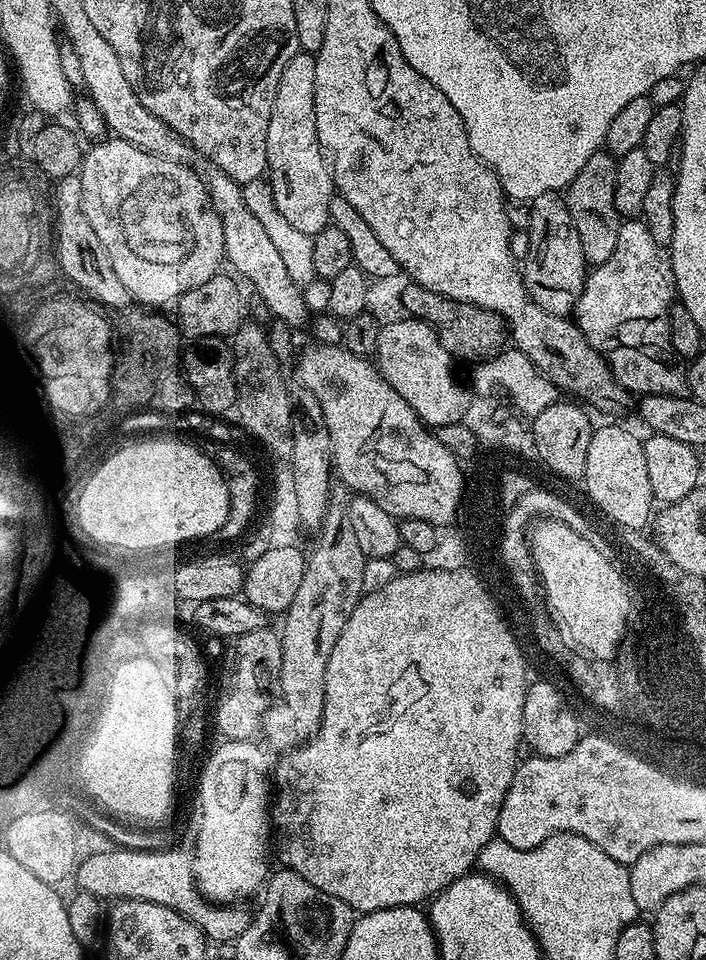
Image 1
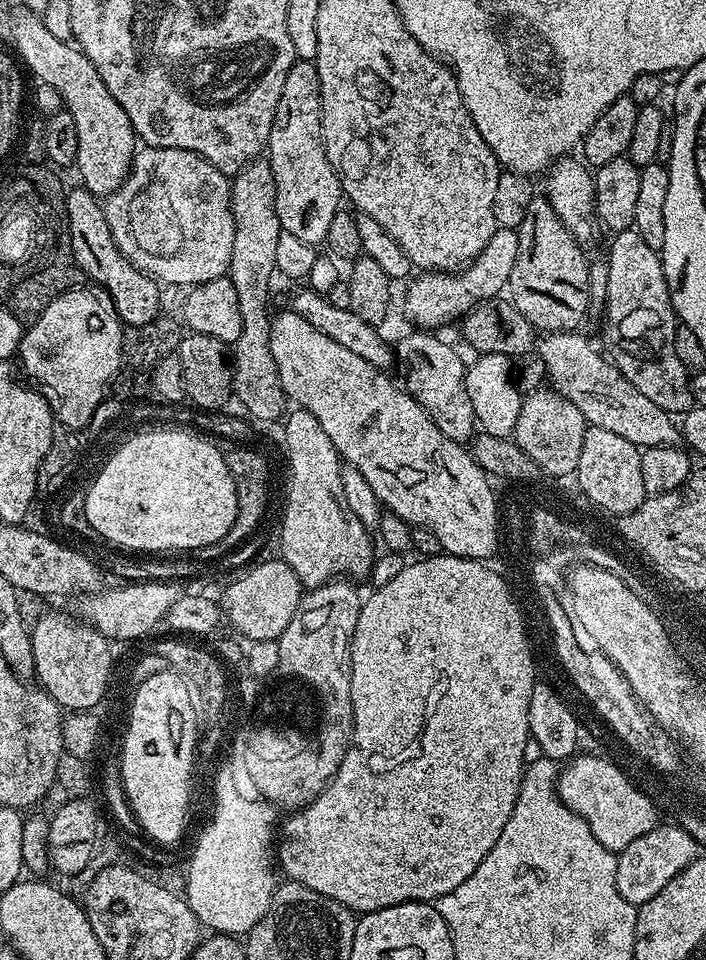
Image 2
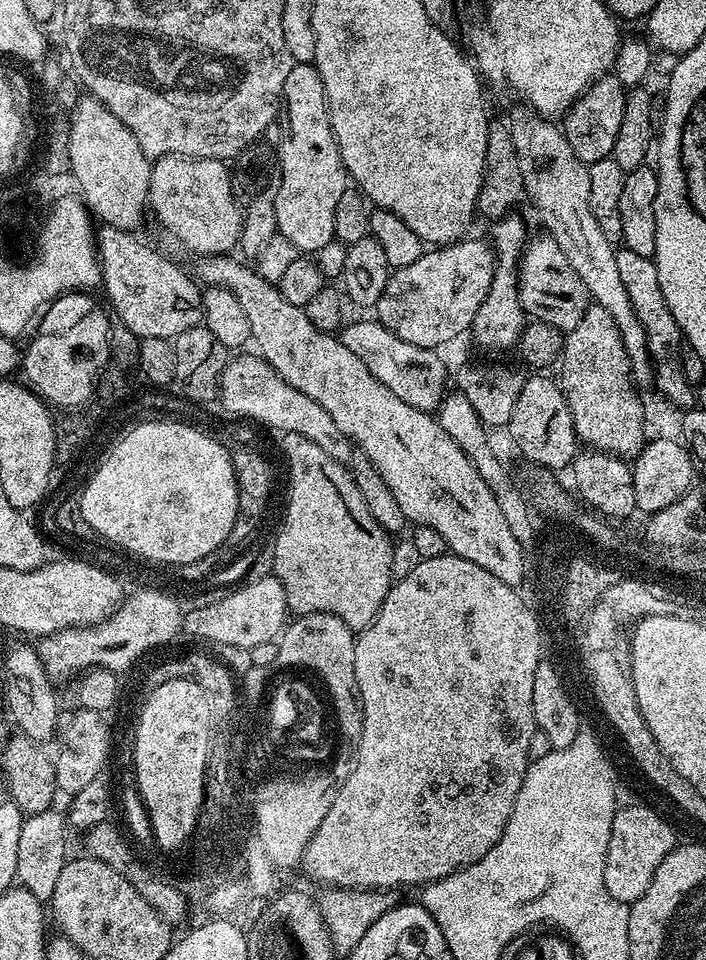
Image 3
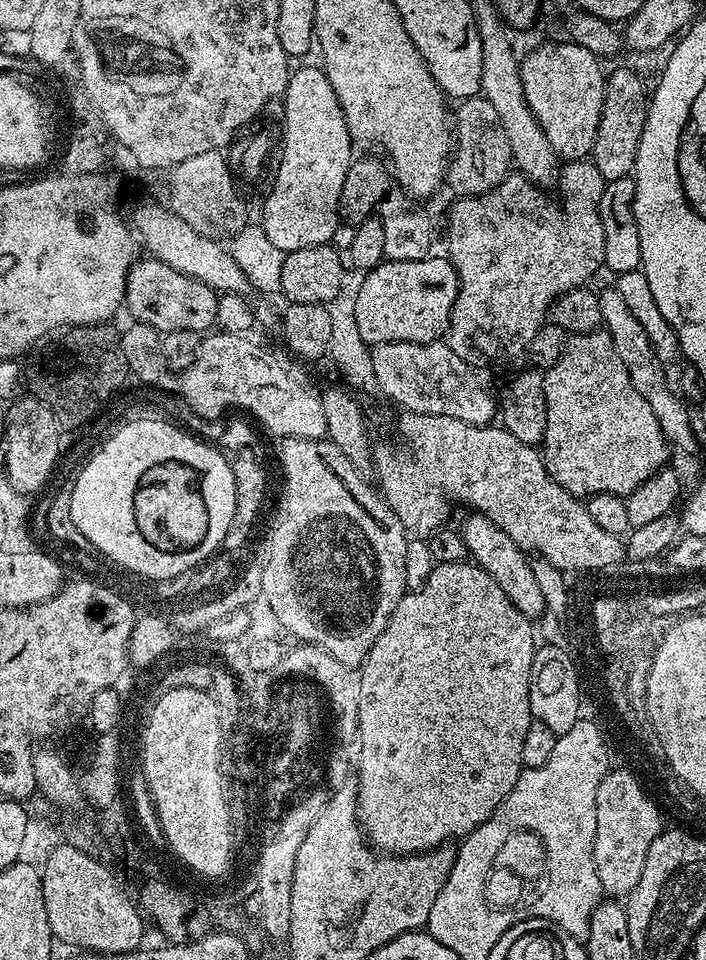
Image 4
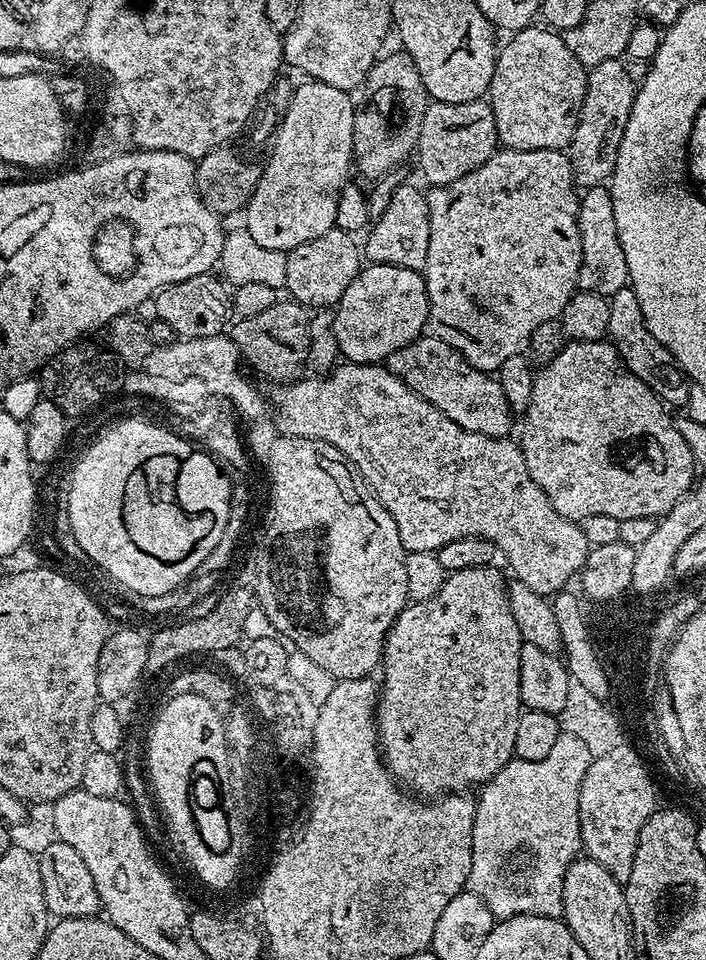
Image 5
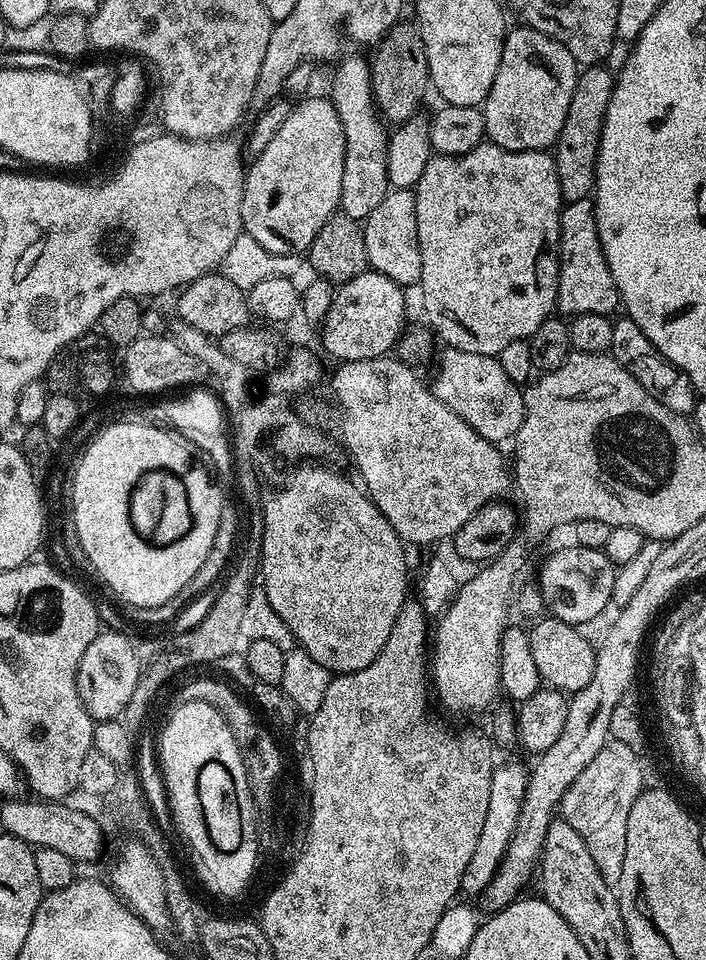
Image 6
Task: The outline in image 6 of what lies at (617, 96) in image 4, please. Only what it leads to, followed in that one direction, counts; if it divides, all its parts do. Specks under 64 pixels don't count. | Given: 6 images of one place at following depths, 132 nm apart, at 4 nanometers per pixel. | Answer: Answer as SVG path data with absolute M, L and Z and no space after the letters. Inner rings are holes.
M603 63L585 67L577 75L574 98L570 98L570 110L566 110L566 122L554 145L554 159L558 170L558 186L565 202L587 200L596 186L596 159L606 110L610 106L612 92L616 88L616 76Z

